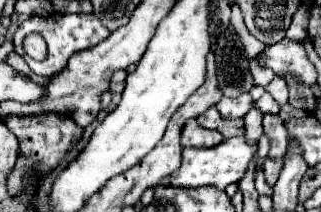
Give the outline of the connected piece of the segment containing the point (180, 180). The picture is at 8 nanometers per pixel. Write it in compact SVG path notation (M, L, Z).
M229 137L215 145L215 149L183 149L183 159L181 167L177 173L171 173L169 185L175 187L185 187L185 189L195 189L195 187L205 187L205 185L215 185L217 189L225 189L229 183L237 183L239 177L243 177L249 161L253 159L255 147L247 145L243 137Z

